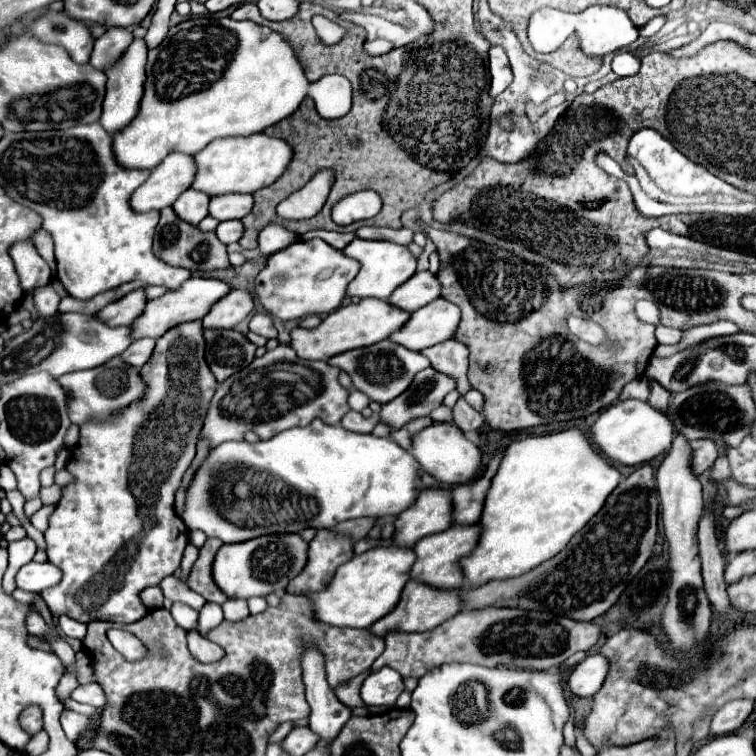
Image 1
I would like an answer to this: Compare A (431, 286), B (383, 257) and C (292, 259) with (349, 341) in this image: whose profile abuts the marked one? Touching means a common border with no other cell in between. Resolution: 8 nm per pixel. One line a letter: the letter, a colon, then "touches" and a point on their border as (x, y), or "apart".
A: touches (398, 307)
B: touches (375, 297)
C: touches (335, 309)

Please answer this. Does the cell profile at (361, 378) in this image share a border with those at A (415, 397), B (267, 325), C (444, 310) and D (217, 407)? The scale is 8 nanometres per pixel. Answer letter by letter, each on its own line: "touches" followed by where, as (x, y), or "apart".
A: touches (407, 387)
B: apart
C: touches (404, 346)
D: touches (333, 366)

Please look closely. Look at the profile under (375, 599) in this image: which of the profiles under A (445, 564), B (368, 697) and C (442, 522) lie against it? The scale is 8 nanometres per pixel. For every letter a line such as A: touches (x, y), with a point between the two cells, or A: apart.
A: touches (413, 564)
B: apart
C: touches (402, 546)

